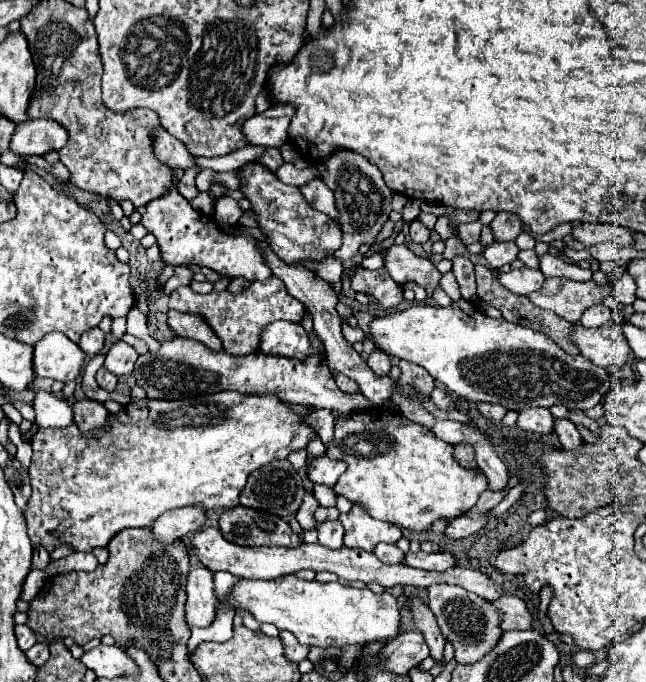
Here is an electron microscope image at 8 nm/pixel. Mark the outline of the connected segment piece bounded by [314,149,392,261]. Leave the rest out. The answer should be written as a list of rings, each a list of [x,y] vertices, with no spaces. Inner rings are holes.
[[[338,149],[332,157],[318,161],[314,165],[320,173],[320,179],[336,197],[336,207],[340,209],[340,229],[342,229],[342,247],[334,253],[336,259],[348,261],[360,253],[362,245],[374,245],[380,235],[388,215],[392,211],[392,189],[388,189],[384,175],[376,165],[370,165],[364,155],[352,153],[350,149]]]

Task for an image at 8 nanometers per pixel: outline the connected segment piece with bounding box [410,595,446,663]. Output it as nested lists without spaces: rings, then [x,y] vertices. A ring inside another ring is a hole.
[[[412,595],[410,597],[410,613],[414,617],[416,629],[424,635],[424,641],[430,647],[430,655],[436,659],[436,663],[440,663],[442,661],[442,651],[444,651],[446,639],[440,633],[440,629],[436,625],[434,613],[428,609],[428,603],[422,601],[418,595]]]

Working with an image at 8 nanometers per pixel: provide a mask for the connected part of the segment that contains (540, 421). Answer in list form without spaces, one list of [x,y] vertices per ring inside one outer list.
[[[528,409],[518,415],[518,427],[530,433],[548,435],[554,431],[554,415],[550,409]]]

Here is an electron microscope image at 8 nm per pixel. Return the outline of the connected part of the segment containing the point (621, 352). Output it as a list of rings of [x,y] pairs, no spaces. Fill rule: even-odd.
[[[616,323],[598,329],[574,325],[572,341],[580,347],[580,355],[588,357],[594,365],[604,369],[616,369],[628,363],[630,347],[622,335],[620,325]]]

